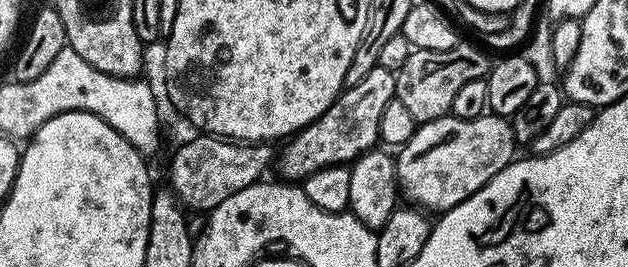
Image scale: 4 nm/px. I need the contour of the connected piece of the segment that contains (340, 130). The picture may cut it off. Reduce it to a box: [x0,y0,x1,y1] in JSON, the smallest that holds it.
[275,67,397,182]

